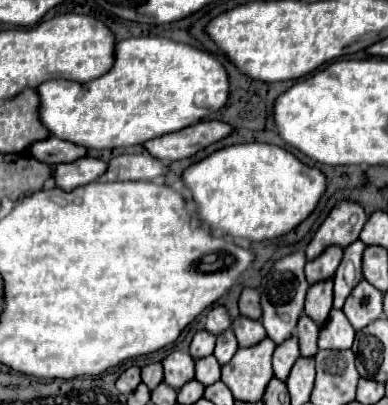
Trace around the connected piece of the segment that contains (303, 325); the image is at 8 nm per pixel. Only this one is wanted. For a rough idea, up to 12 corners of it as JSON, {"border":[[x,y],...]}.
{"border":[[301,316],[297,338],[303,358],[315,358],[319,326]]}

